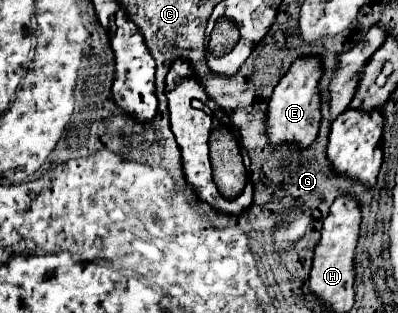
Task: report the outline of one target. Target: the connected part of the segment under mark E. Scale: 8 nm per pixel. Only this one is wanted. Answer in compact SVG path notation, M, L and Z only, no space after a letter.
M302 55L292 63L288 73L280 79L268 107L268 123L266 131L270 137L270 145L286 145L296 143L300 149L306 149L318 135L322 111L320 111L320 91L318 81L324 73L324 65L320 57Z

